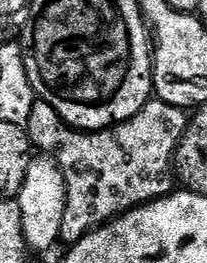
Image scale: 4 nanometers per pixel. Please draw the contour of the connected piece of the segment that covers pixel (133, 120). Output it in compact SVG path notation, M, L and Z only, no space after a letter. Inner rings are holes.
M154 97L146 103L142 111L135 113L135 117L131 117L126 123L119 123L107 131L78 131L62 121L59 113L55 113L55 109L47 105L47 101L37 99L31 110L27 128L29 140L42 156L57 162L65 178L65 212L60 242L65 245L78 243L85 235L121 218L129 211L143 207L154 199L164 199L166 195L174 194L175 156L190 123L190 116L182 108Z

